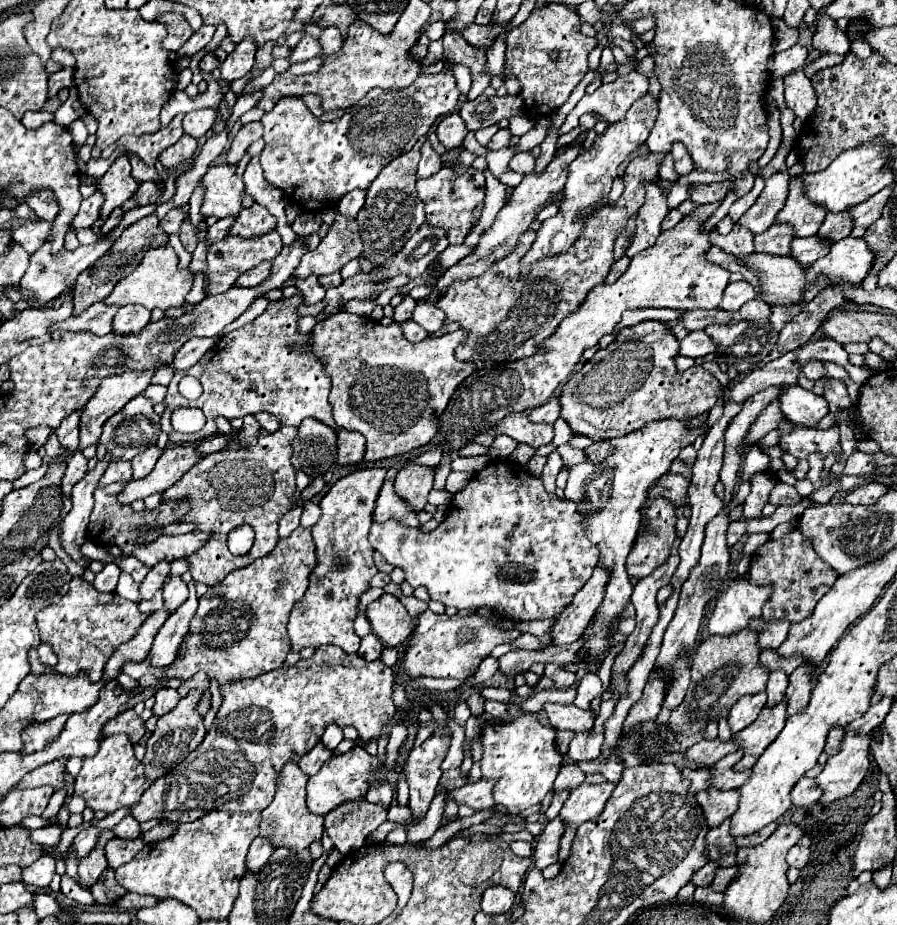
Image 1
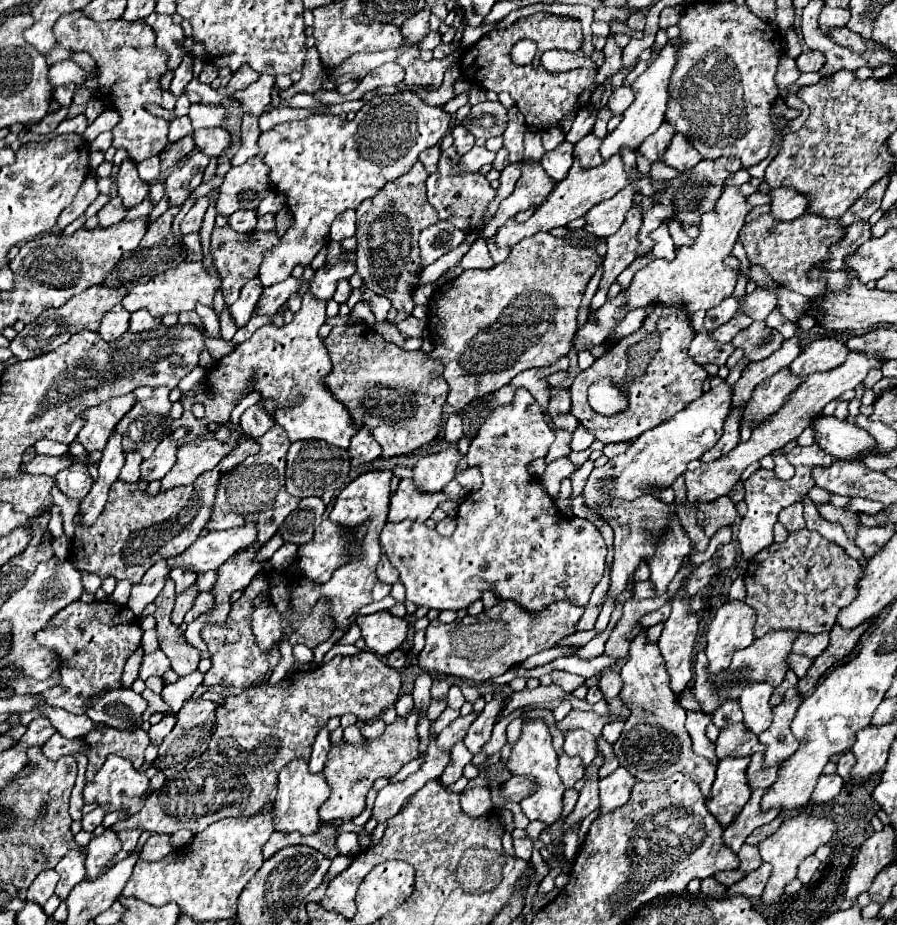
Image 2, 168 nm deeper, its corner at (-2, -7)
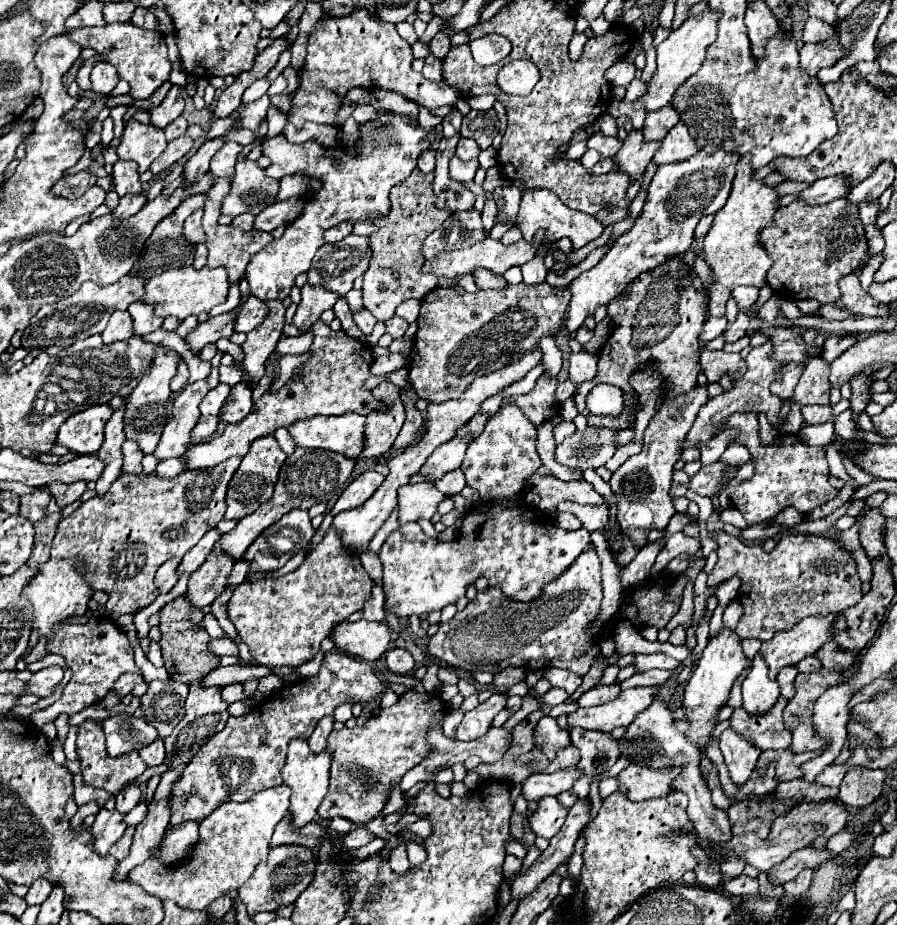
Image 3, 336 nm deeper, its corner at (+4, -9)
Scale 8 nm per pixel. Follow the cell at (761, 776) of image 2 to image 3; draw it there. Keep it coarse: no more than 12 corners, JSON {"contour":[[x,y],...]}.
{"contour":[[768,749],[760,755],[756,769],[776,761],[782,781],[802,777],[802,763],[818,753],[794,753]]}

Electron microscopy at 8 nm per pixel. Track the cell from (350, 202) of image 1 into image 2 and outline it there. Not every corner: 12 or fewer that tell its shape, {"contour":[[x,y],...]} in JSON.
{"contour":[[356,211],[340,213],[330,227],[330,239],[342,241],[356,231]]}

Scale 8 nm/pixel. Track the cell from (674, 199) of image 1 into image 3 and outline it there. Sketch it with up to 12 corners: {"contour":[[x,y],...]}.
{"contour":[[786,181],[777,185],[780,196],[800,193],[810,184]]}

